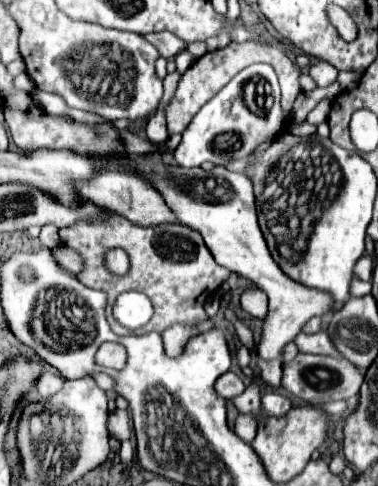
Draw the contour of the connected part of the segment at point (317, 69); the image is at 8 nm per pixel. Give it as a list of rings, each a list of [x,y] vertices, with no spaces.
[[[316,62],[316,64],[312,64],[312,68],[310,68],[310,76],[314,78],[314,82],[316,82],[320,88],[326,88],[326,86],[330,86],[330,84],[336,80],[338,70],[336,70],[332,64],[328,64],[328,62]]]

